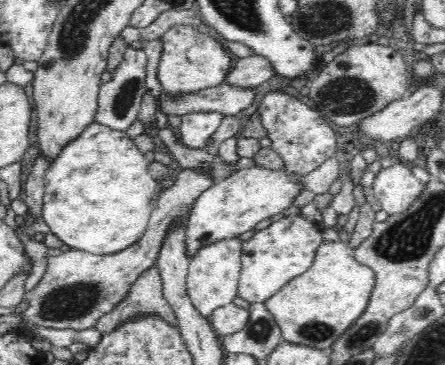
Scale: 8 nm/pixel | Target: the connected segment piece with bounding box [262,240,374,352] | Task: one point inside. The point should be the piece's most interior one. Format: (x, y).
(313, 308)

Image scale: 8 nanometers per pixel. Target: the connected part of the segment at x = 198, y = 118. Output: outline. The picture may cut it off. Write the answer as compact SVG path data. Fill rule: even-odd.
M192 112L181 116L177 138L186 148L204 148L207 138L217 129L224 114L219 112Z

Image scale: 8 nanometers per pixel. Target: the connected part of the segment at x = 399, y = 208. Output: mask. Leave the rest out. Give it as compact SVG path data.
M402 162L388 168L382 167L372 182L372 188L381 210L389 215L404 212L422 192L426 192L426 186L414 177L411 167Z

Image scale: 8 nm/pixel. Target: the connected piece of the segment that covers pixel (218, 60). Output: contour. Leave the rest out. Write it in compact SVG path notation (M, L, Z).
M179 26L168 29L160 39L163 52L157 68L157 77L160 79L162 90L172 95L216 86L220 81L223 82L225 74L232 66L231 60L234 58L222 47L221 42L208 33Z

